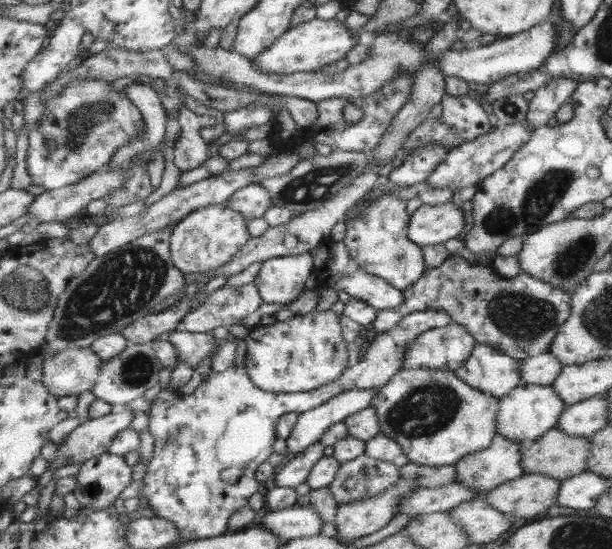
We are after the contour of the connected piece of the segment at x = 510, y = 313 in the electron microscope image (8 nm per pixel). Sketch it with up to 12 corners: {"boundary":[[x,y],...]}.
{"boundary":[[450,256],[404,291],[478,343],[547,352],[571,293]]}

